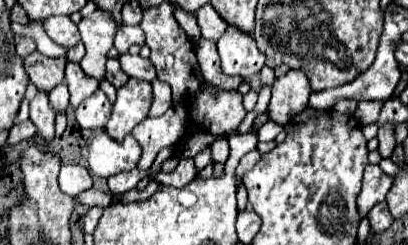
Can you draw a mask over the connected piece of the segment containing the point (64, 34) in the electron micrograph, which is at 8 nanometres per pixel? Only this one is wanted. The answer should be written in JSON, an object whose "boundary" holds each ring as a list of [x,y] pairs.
{"boundary":[[[49,16],[45,22],[43,22],[43,28],[47,32],[47,36],[65,46],[65,48],[71,48],[75,46],[81,38],[79,38],[79,32],[77,32],[77,24],[71,22],[69,16]]]}

